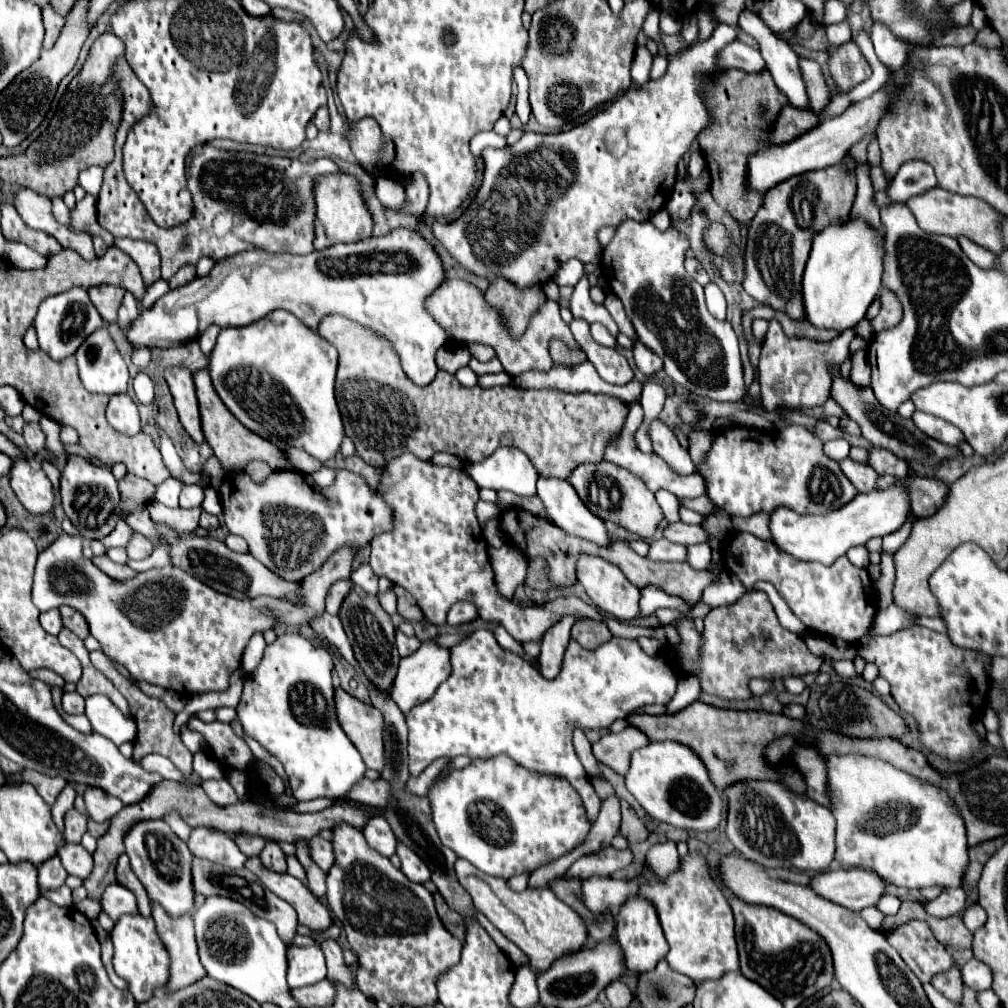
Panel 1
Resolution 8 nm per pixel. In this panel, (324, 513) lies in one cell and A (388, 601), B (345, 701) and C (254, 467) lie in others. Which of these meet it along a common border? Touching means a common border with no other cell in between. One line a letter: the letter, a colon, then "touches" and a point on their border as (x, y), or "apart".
A: apart
B: apart
C: touches (261, 480)

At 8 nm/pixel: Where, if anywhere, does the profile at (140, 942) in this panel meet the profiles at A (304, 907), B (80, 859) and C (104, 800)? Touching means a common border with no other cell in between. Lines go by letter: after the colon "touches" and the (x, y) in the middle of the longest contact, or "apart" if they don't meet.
A: apart
B: apart
C: apart

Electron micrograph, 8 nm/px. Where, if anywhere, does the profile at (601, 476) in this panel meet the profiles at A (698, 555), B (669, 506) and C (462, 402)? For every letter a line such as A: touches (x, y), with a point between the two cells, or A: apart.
A: apart
B: touches (659, 505)
C: touches (582, 463)

